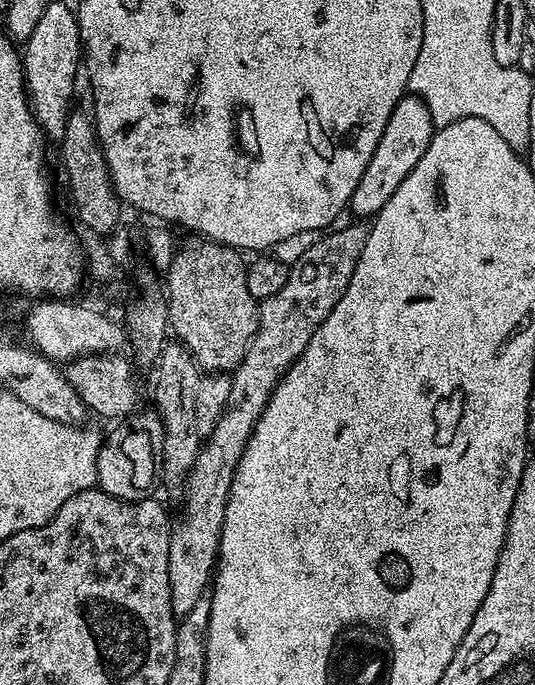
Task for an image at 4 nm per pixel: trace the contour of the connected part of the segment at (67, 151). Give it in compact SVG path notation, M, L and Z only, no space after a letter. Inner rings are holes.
M79 110L73 111L67 120L60 147L62 147L62 164L68 178L72 202L81 222L90 231L105 235L104 237L115 233L120 220L122 201L110 178L105 154L101 149L100 139L97 138L95 121Z

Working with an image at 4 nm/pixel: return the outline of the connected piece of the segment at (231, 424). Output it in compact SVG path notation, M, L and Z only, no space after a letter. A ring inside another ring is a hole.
M353 222L344 230L325 231L318 242L289 267L286 286L282 286L274 298L259 301L260 321L256 337L240 365L231 373L232 385L224 412L213 432L200 445L200 453L186 481L188 489L184 492L184 509L172 524L168 581L170 606L178 618L190 614L190 610L194 610L196 603L205 599L209 591L216 557L220 555L226 502L234 482L234 470L246 450L246 442L258 418L262 418L262 410L266 410L276 384L288 372L289 366L308 349L314 330L326 322L334 306L338 306L338 298L346 294L346 286L350 286L350 278L354 278L354 266L358 266L362 246L366 246L368 229L367 223Z

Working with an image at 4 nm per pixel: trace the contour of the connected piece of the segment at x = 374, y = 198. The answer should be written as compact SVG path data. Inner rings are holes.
M405 94L394 106L394 114L390 114L390 122L386 122L386 130L382 130L382 138L378 138L378 146L366 162L366 170L362 170L362 178L352 195L350 211L356 218L372 218L390 202L394 190L406 182L406 174L418 166L418 158L426 154L426 146L430 146L434 125L430 110L420 99L411 94Z

